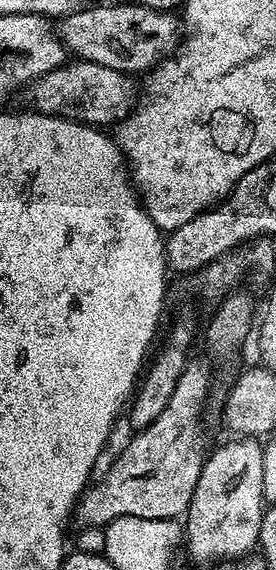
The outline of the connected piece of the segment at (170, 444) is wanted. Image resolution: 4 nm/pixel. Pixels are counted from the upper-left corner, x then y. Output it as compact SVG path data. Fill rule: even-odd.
M193 358L186 365L178 385L170 396L170 405L162 409L161 415L146 429L135 432L132 440L120 451L120 456L108 467L108 472L97 478L88 490L76 502L74 519L80 527L107 527L116 518L133 515L150 519L177 519L187 512L198 485L198 477L204 468L206 450L204 451L203 403L208 399L208 390L212 387L212 371L202 360Z

